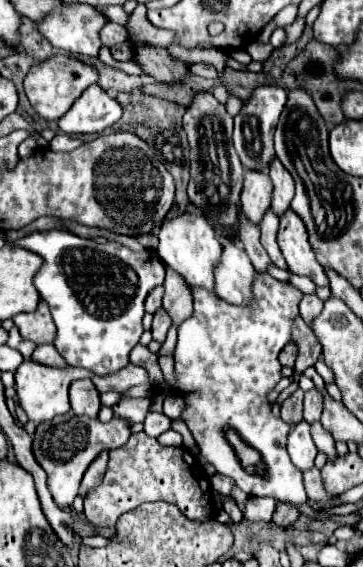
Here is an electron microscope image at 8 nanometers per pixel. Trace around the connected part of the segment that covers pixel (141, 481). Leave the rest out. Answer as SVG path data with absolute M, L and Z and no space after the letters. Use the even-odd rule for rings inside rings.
M144 432L132 434L128 442L120 448L110 450L108 470L100 486L92 488L84 500L84 514L94 526L114 526L118 516L138 508L144 502L170 502L176 504L187 518L206 520L214 516L214 504L210 494L208 474L200 472L200 462L186 448L166 448L160 446L156 438ZM108 506L114 512L108 512Z

